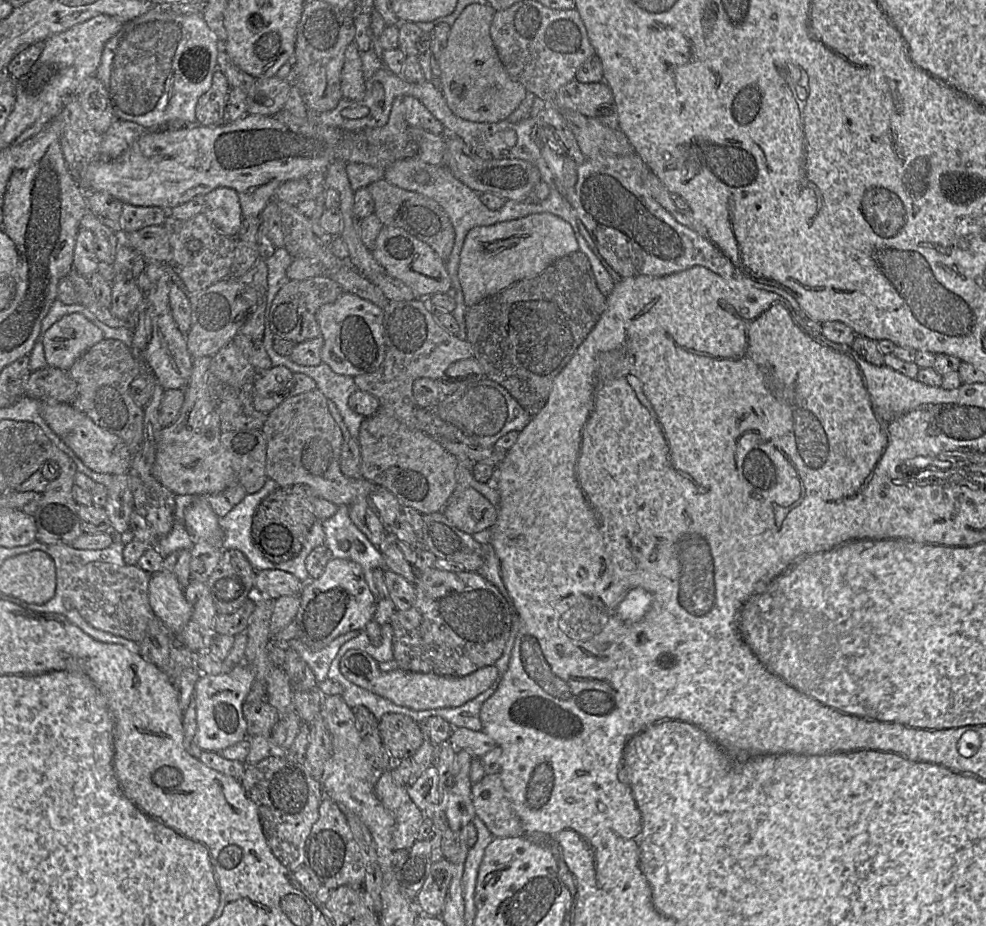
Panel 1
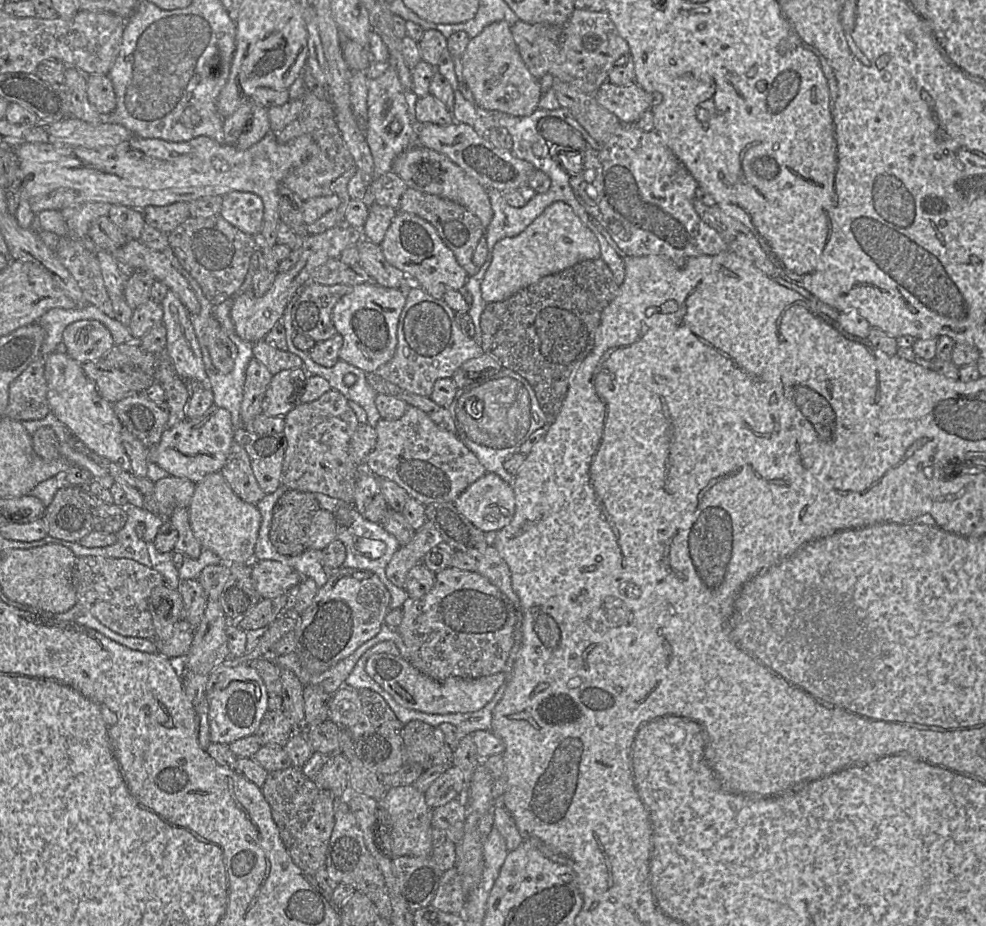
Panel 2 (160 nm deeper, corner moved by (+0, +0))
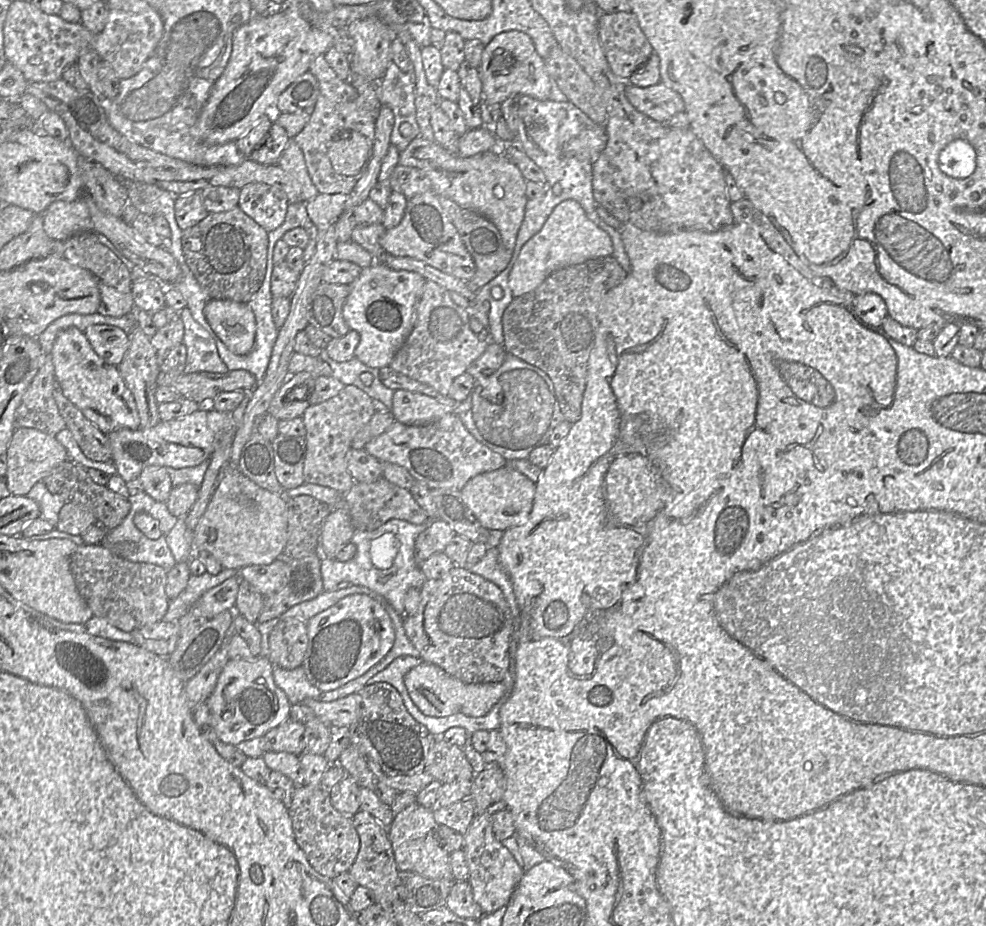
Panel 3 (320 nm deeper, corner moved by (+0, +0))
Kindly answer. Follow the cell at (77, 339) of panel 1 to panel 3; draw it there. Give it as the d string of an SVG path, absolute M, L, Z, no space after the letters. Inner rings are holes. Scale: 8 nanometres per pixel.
M93 324L84 331L96 354L105 363L118 366L128 348L130 335L108 324Z

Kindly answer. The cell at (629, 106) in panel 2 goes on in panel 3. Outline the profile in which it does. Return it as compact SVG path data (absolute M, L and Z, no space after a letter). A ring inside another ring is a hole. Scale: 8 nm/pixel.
M661 83L648 87L628 84L625 95L639 112L657 122L664 123L675 114L685 111L679 93Z

